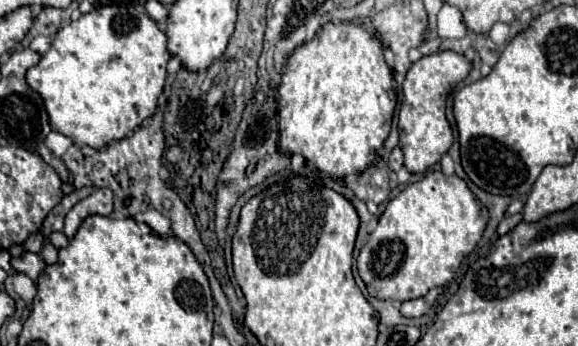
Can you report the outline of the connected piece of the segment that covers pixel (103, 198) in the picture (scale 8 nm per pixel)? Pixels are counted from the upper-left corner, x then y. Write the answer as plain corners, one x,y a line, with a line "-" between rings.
95,189
89,197
81,199
65,217
65,229
63,233
67,235
67,239
71,239
75,235
75,231
79,229
81,221
87,215
99,213
99,215
109,215
113,211
113,193
111,189

